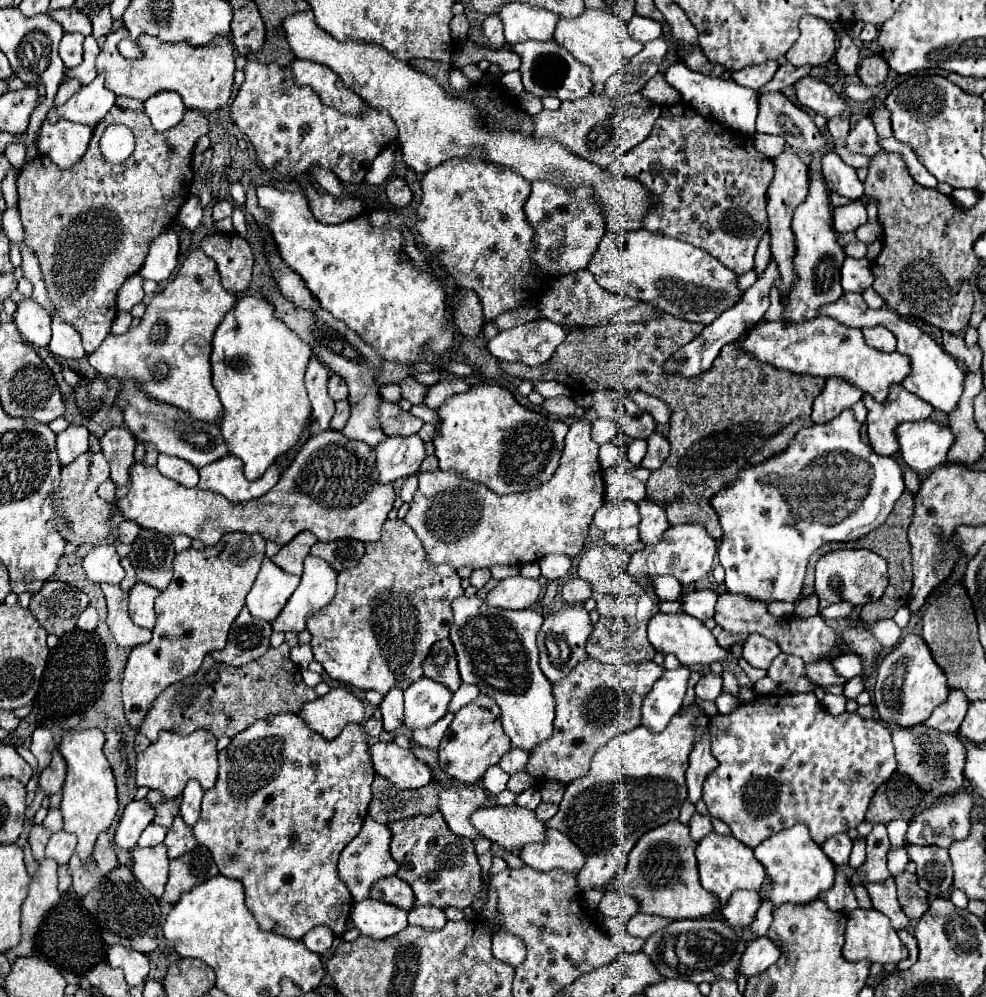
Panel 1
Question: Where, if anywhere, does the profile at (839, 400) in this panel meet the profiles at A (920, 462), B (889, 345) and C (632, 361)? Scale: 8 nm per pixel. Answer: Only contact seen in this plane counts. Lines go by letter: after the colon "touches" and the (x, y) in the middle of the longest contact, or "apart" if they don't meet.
A: apart
B: apart
C: touches (817, 396)

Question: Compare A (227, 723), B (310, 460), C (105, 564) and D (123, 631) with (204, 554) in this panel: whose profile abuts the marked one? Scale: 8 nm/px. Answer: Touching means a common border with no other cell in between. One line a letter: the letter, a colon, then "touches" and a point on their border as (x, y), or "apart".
A: touches (168, 686)
B: touches (238, 531)
C: apart
D: touches (144, 642)

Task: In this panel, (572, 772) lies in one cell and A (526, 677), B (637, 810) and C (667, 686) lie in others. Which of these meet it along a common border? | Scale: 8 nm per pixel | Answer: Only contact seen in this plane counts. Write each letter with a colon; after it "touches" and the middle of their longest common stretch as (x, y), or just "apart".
A: touches (553, 719)
B: touches (597, 751)
C: touches (645, 696)

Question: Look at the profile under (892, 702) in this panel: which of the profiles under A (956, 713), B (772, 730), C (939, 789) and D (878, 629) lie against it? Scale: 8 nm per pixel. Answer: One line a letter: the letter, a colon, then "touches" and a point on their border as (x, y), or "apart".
A: touches (935, 708)
B: touches (884, 723)
C: touches (906, 727)
D: touches (896, 646)

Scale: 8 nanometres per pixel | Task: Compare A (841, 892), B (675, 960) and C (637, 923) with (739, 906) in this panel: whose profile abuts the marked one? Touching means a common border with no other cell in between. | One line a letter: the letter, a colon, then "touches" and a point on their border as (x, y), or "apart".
A: apart
B: touches (730, 924)
C: apart

